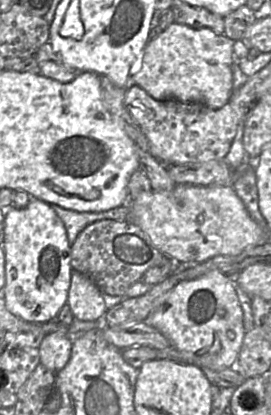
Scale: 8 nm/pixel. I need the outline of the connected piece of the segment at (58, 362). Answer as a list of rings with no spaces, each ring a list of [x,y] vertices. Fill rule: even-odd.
[[[65,332],[48,333],[40,343],[40,363],[56,374],[70,360],[71,350],[72,341]]]

